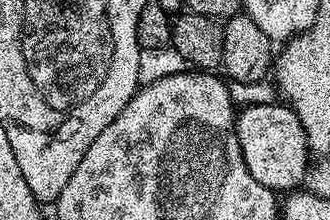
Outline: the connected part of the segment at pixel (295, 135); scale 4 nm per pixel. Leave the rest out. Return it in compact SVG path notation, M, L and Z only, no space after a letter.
M286 103L251 104L238 113L235 133L245 158L245 166L261 186L276 194L287 194L304 183L309 171L307 135L301 118Z

